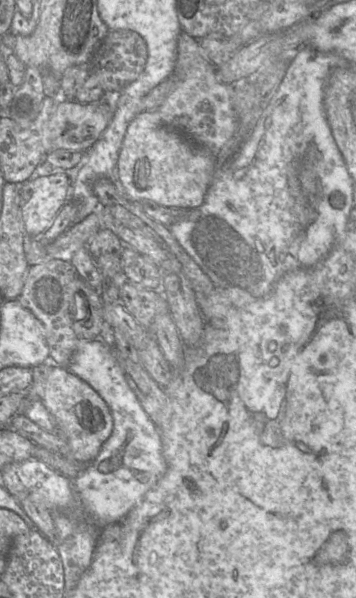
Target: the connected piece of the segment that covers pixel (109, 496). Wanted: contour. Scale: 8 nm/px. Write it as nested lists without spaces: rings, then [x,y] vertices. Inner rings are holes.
[[[80,339],[68,369],[100,395],[113,416],[110,437],[96,458],[81,468],[73,486],[82,507],[99,524],[116,523],[123,520],[165,474],[167,464],[161,436],[130,387],[111,346],[101,339]]]

